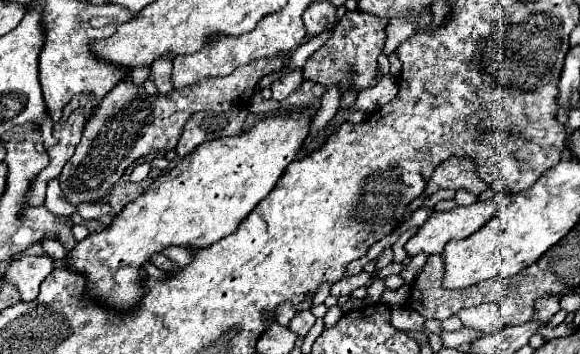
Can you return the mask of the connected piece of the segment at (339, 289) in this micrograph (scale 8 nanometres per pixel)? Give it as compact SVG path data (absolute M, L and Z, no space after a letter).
M362 271L362 273L358 273L358 275L344 277L342 281L334 283L334 285L330 287L330 295L336 295L336 297L340 297L340 295L350 295L354 289L366 285L368 279L370 279L370 273L366 273L366 271Z

